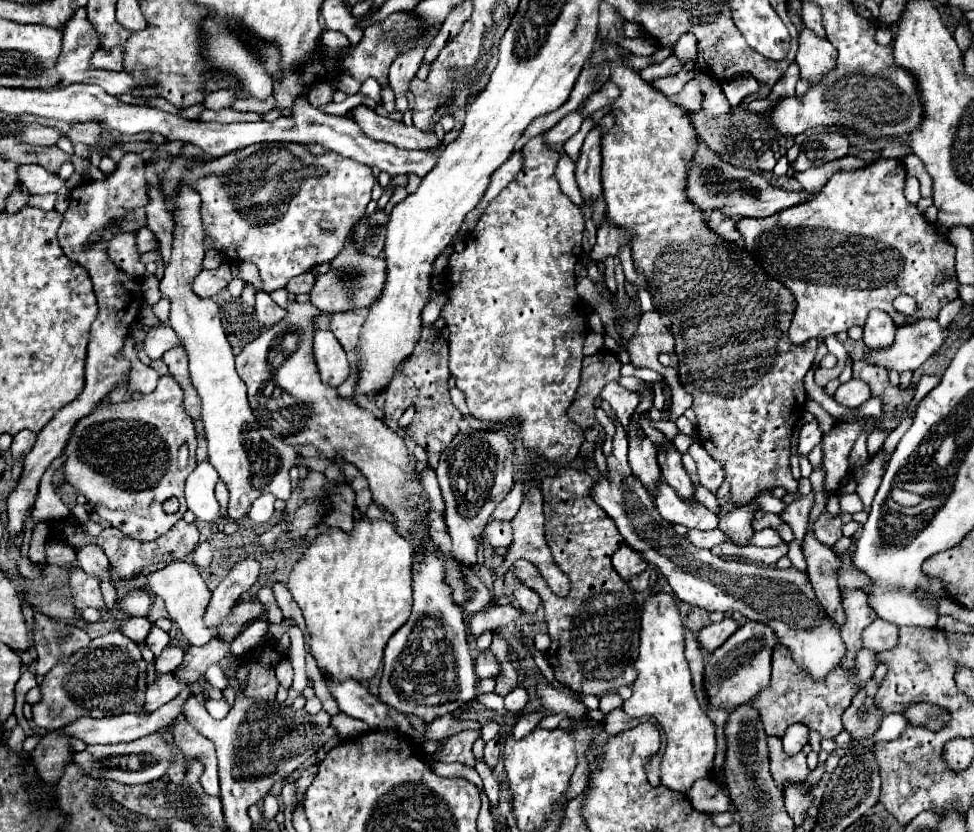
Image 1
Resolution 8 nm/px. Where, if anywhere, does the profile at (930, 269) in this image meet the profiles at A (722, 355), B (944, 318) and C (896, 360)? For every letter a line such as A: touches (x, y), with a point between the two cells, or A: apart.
A: touches (787, 288)
B: touches (945, 304)
C: touches (917, 320)

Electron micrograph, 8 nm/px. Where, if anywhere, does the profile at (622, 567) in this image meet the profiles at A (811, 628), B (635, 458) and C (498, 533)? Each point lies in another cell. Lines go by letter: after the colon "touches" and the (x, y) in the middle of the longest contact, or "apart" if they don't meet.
A: touches (637, 552)
B: apart
C: apart

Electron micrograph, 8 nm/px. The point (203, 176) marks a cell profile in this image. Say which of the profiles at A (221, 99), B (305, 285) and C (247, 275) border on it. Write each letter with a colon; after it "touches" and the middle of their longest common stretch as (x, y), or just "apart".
A: apart
B: touches (297, 275)
C: touches (255, 266)

